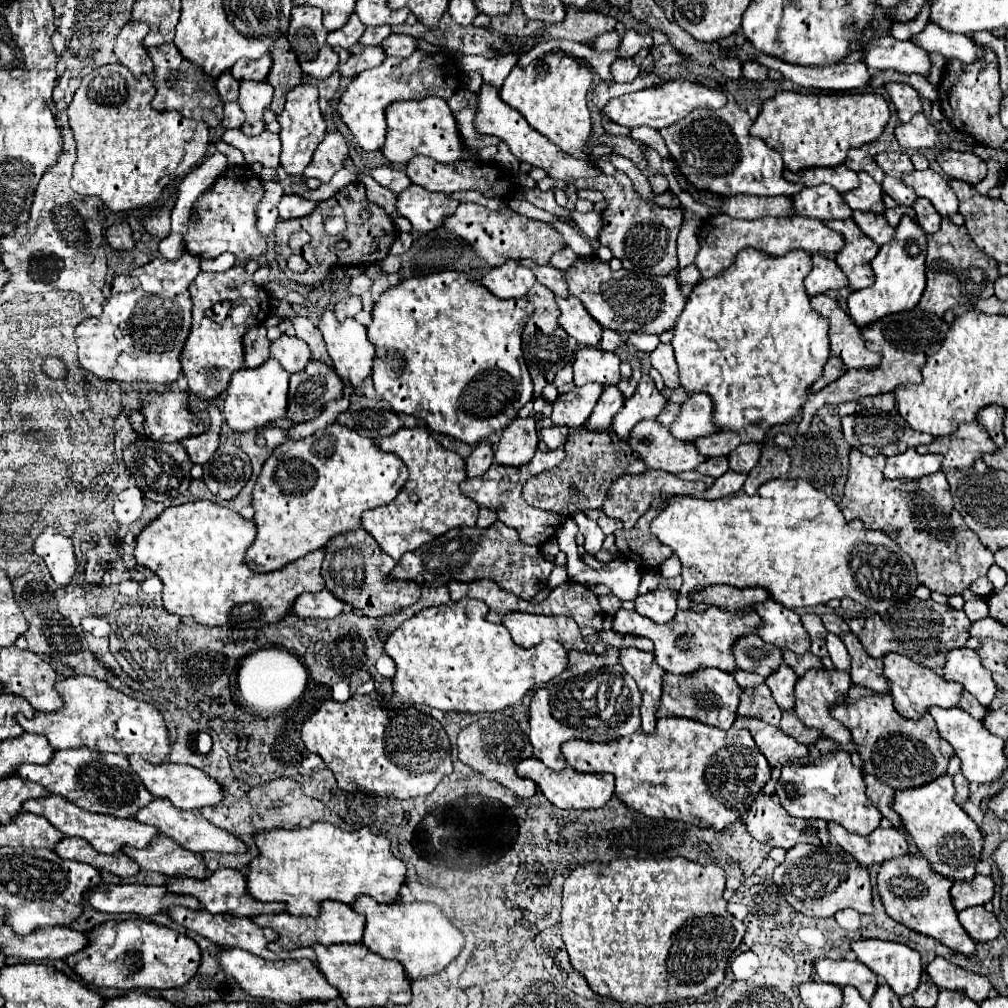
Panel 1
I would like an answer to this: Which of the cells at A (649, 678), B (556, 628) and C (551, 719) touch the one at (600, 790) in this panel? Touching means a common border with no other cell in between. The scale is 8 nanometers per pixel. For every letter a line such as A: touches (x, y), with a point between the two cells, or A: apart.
A: apart
B: apart
C: touches (548, 766)

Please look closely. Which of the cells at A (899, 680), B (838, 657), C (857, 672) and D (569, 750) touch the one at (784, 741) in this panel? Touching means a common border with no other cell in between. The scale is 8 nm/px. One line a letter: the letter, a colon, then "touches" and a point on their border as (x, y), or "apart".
A: apart
B: apart
C: apart
D: touches (755, 744)

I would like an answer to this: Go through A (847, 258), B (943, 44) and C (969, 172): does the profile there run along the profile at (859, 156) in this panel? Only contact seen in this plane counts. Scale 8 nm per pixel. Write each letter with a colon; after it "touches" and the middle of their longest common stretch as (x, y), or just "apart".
A: apart
B: apart
C: apart

